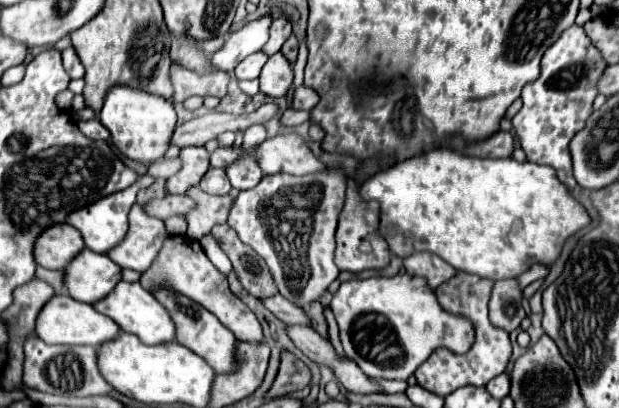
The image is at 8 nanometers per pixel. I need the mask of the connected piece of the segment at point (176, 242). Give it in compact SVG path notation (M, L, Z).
M169 236L159 252L159 258L151 264L151 268L141 276L141 284L145 290L155 292L159 288L171 288L193 302L201 304L209 312L213 312L223 326L227 326L237 340L241 342L265 342L263 328L255 314L229 290L227 278L211 264L211 260L205 256L201 244L187 236Z

